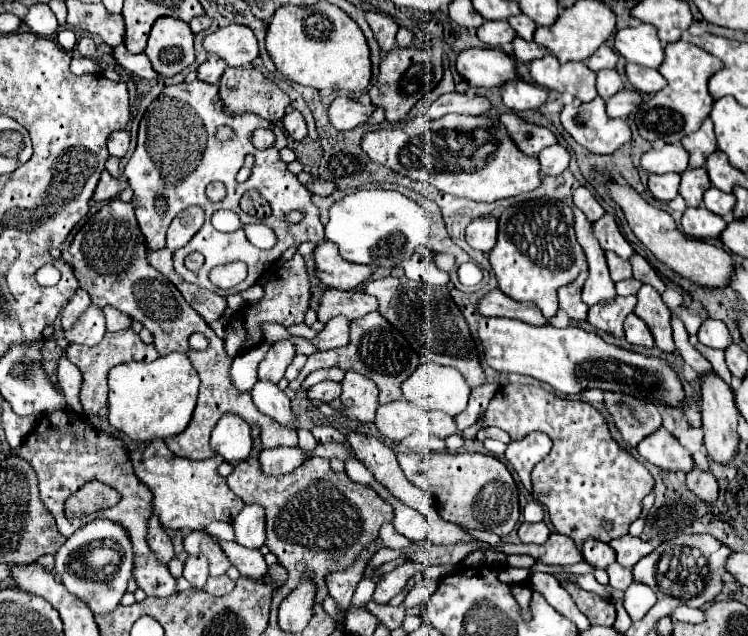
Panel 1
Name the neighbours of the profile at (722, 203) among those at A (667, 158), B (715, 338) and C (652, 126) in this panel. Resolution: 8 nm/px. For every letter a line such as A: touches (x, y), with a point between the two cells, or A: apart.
A: apart
B: apart
C: apart

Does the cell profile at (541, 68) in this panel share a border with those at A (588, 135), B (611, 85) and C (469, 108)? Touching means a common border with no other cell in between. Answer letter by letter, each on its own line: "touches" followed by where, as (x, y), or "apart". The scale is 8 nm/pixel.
A: touches (584, 100)
B: touches (595, 85)
C: apart

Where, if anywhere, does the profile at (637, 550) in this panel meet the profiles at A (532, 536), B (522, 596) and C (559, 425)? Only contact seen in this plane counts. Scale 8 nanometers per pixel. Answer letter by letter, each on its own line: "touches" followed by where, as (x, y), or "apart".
A: apart
B: apart
C: touches (618, 537)

